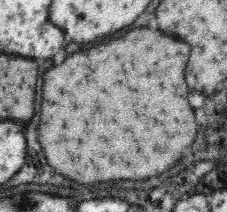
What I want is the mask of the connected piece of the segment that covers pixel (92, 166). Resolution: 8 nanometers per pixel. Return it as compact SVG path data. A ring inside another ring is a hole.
M141 27L105 45L77 51L69 55L59 67L49 69L43 75L39 143L51 167L79 183L97 183L107 179L147 179L167 171L181 157L181 151L195 141L197 135L193 109L187 101L189 87L185 85L183 77L189 51L191 49L187 43L165 37L161 31ZM169 69L177 71L173 73L177 77L177 83L167 81L169 73L159 73Z

